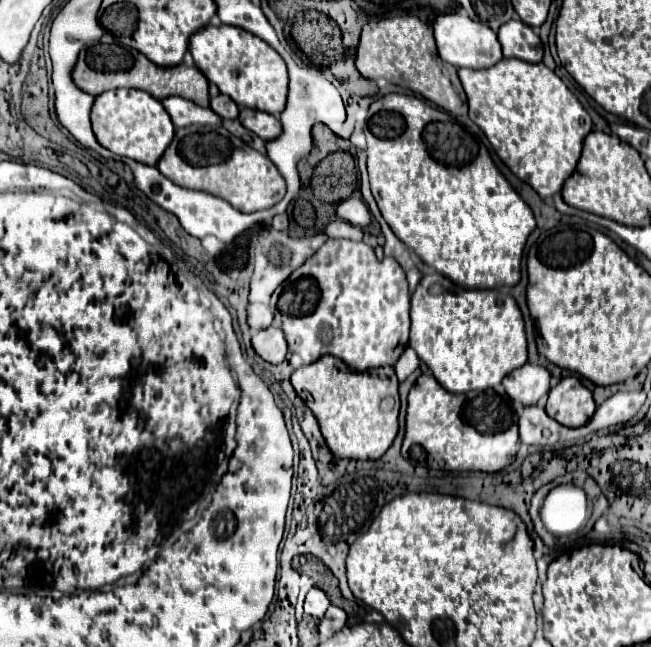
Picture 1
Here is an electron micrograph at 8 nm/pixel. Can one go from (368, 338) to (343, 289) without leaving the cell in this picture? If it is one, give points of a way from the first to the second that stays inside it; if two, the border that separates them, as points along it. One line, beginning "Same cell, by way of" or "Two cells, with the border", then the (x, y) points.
Same cell, by way of (357, 314)

